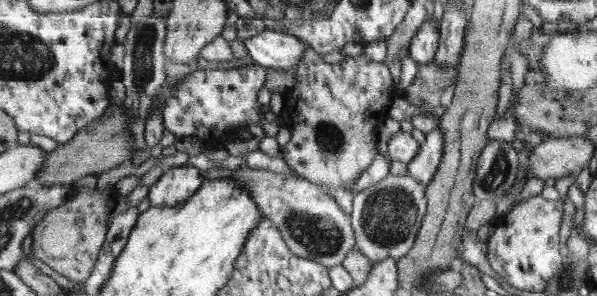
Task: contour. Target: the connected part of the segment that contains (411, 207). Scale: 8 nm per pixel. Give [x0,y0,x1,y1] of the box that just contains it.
[351,172,428,264]

